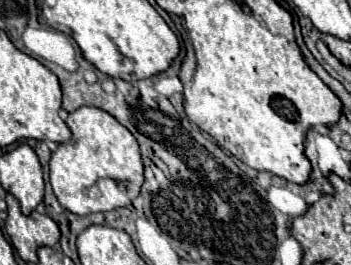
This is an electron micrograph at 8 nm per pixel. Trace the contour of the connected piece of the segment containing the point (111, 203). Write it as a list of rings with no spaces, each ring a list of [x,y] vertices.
[[[80,106],[66,118],[68,128],[72,130],[72,138],[58,146],[58,150],[50,158],[50,184],[52,190],[62,204],[62,208],[70,210],[72,214],[86,216],[92,212],[108,212],[122,206],[128,206],[142,188],[144,182],[144,166],[140,156],[140,146],[136,138],[126,130],[114,116],[108,112],[94,108],[94,106]]]

